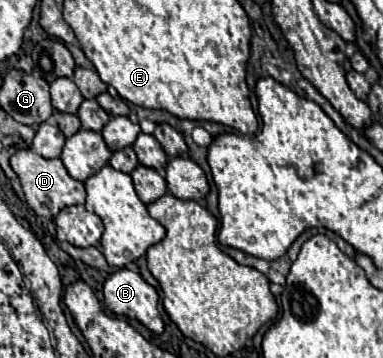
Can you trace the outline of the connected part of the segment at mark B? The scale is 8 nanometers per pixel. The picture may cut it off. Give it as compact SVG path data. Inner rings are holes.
M120 268L104 282L104 304L116 316L136 318L150 332L160 334L164 322L158 312L158 292L142 280L138 272Z

